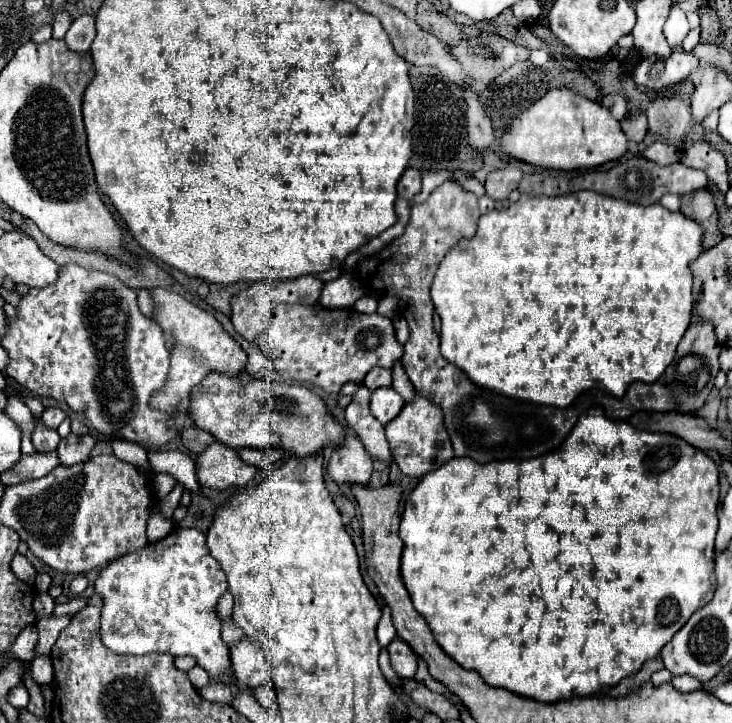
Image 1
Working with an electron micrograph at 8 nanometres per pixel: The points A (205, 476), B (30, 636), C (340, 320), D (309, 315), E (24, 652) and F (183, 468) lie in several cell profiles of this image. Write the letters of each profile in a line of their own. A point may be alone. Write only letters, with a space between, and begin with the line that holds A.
A
B E
C D
F

